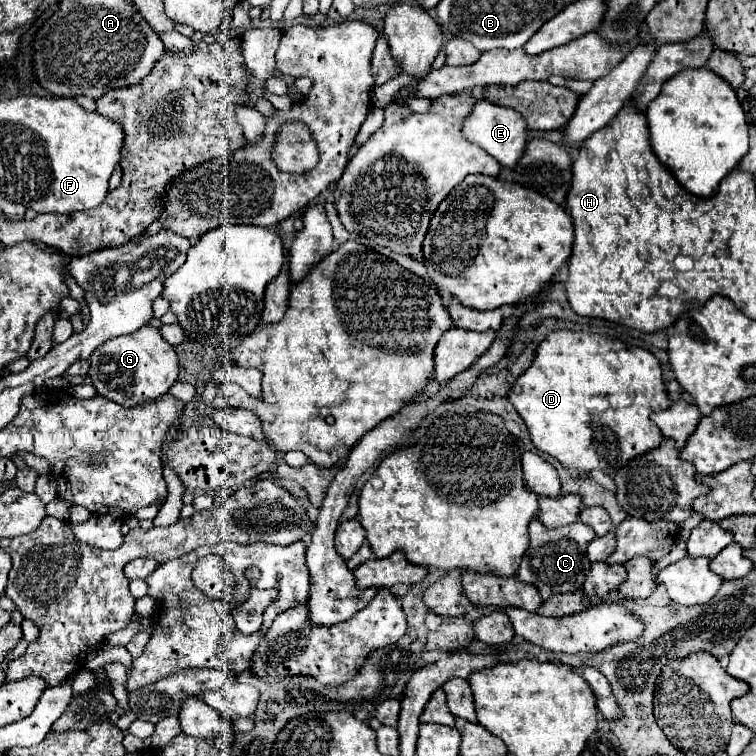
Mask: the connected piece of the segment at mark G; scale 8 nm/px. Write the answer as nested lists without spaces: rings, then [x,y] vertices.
[[[149,326],[133,332],[133,336],[121,336],[103,342],[99,350],[91,354],[89,362],[89,378],[91,384],[97,388],[97,394],[127,408],[147,400],[157,400],[173,386],[179,374],[179,362],[173,346],[163,340],[157,328]]]

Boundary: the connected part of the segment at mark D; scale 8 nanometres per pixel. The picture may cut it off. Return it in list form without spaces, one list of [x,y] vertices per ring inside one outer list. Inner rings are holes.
[[[553,330],[549,332],[549,336],[537,346],[535,350],[535,358],[533,358],[533,364],[515,380],[515,386],[511,386],[509,390],[509,400],[511,404],[515,406],[515,410],[519,412],[519,416],[523,418],[529,434],[531,434],[531,440],[535,444],[537,450],[557,458],[565,468],[573,470],[575,474],[573,476],[581,476],[583,472],[591,472],[591,470],[617,470],[621,468],[627,460],[643,454],[643,452],[649,452],[653,448],[659,446],[659,442],[663,440],[661,432],[657,430],[657,426],[651,422],[649,414],[651,412],[657,412],[657,410],[665,410],[671,400],[667,398],[667,392],[665,392],[665,384],[663,384],[663,378],[661,378],[661,366],[659,366],[659,360],[645,348],[639,348],[639,346],[627,346],[623,344],[621,340],[617,338],[611,338],[611,336],[605,336],[605,334],[585,334],[585,332],[573,332],[573,330]]]

